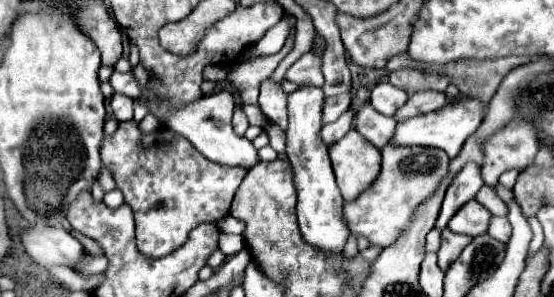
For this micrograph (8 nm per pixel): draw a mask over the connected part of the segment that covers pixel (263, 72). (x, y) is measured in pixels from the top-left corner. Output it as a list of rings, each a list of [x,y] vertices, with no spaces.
[[[290,18],[290,36],[288,36],[284,48],[278,54],[242,62],[238,68],[228,72],[228,82],[232,82],[234,88],[238,90],[240,98],[242,98],[242,104],[250,104],[250,102],[258,100],[260,82],[270,78],[270,74],[276,70],[280,60],[292,50],[292,46],[294,46],[294,32],[296,32],[296,20]]]

